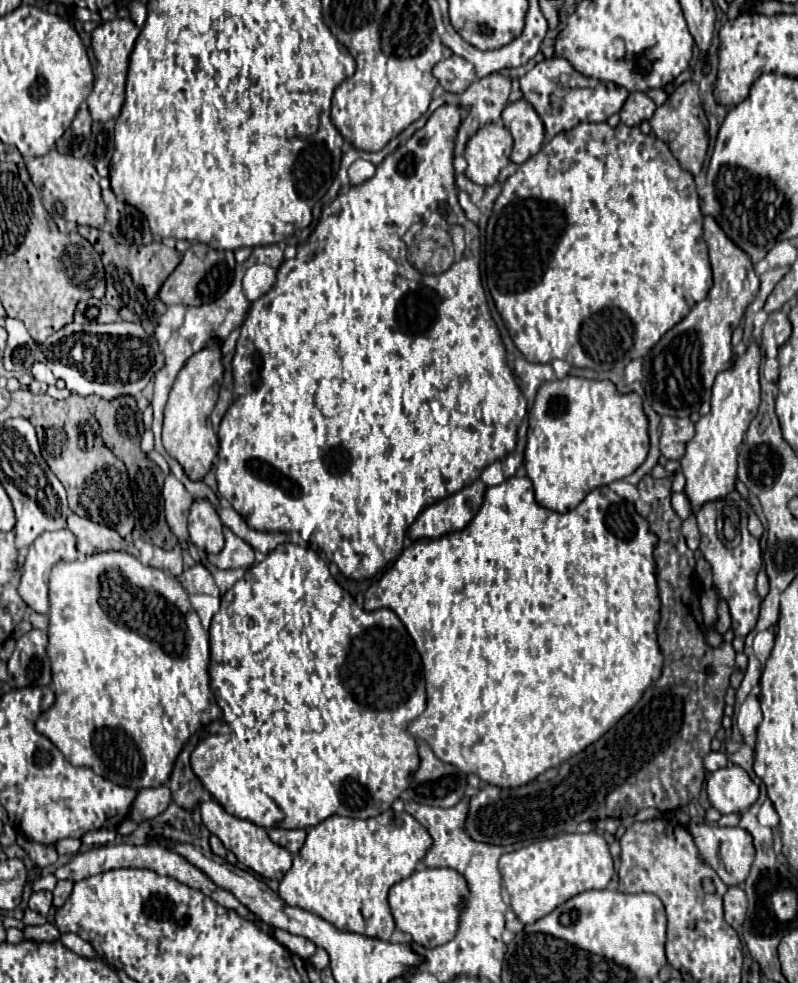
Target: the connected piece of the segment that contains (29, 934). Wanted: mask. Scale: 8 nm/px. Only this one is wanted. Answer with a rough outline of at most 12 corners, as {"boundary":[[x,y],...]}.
{"boundary":[[52,923],[25,926],[25,939],[57,941],[59,929]]}

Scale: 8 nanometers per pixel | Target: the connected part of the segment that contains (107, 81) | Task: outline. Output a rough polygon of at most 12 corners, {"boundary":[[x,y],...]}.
{"boundary":[[113,19],[91,33],[93,121],[117,119],[139,27]]}

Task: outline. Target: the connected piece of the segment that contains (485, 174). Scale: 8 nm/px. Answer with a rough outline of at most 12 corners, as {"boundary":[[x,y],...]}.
{"boundary":[[483,125],[465,147],[465,175],[493,185],[509,163],[511,133]]}

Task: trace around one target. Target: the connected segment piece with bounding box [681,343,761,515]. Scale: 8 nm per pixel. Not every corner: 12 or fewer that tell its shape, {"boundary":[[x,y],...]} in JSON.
{"boundary":[[761,349],[717,375],[681,471],[697,515],[735,489]]}

